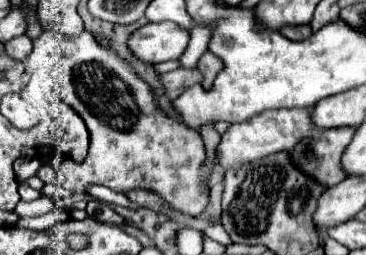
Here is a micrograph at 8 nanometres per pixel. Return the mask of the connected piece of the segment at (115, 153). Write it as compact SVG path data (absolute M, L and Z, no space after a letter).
M43 29L41 35L39 35L37 39L33 39L31 57L27 55L25 63L27 63L29 73L37 73L45 83L51 85L51 91L55 91L61 101L65 101L67 105L71 105L71 107L85 119L85 125L87 125L87 129L89 129L89 133L91 133L91 147L89 147L89 153L87 153L87 157L85 157L83 163L74 163L70 158L63 157L62 162L59 163L59 165L55 165L59 177L63 179L61 185L63 185L67 191L71 191L71 193L85 193L89 185L105 185L105 187L109 187L109 189L113 189L113 191L121 191L121 193L127 193L127 191L131 191L131 189L145 189L145 191L157 193L161 199L165 199L165 201L167 201L175 211L179 211L179 213L187 213L187 215L199 217L199 215L205 211L205 207L209 205L209 195L207 195L207 189L209 189L209 173L203 173L205 145L203 145L203 139L201 139L199 131L195 131L195 129L183 125L181 121L177 121L177 119L173 119L173 117L167 117L167 115L159 109L159 105L155 103L153 89L137 75L137 71L135 71L125 59L121 59L121 57L117 57L113 51L109 51L109 49L97 45L95 37L93 37L91 33L87 33L87 31L83 31L81 35L75 35L75 37L65 37L65 35L61 35L61 33L53 31L53 29Z

